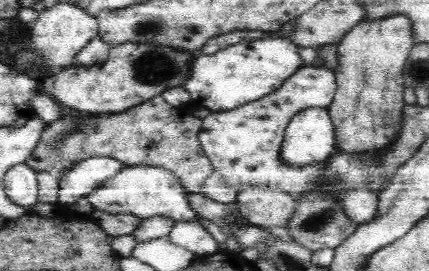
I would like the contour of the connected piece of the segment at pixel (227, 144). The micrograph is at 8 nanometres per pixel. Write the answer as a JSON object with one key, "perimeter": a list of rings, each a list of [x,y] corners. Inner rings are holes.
{"perimeter":[[[305,64],[278,91],[234,109],[210,113],[201,119],[199,133],[205,157],[237,193],[272,189],[296,199],[320,194],[332,197],[351,222],[362,224],[374,219],[378,211],[377,193],[363,187],[348,187],[344,174],[333,169],[332,157],[316,161],[310,166],[292,165],[283,157],[284,133],[293,113],[312,104],[328,107],[337,85],[338,80],[332,68]]]}

